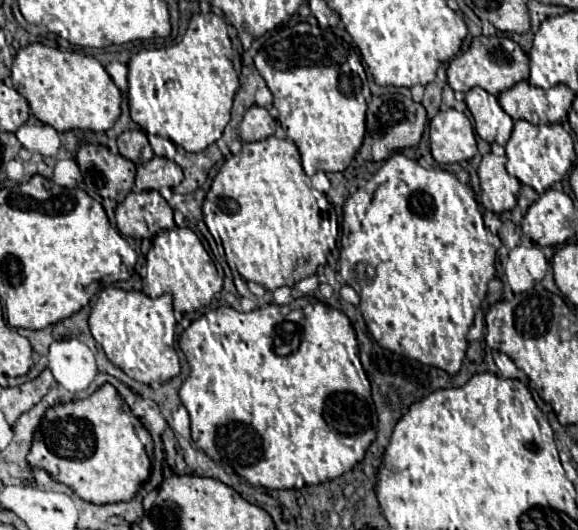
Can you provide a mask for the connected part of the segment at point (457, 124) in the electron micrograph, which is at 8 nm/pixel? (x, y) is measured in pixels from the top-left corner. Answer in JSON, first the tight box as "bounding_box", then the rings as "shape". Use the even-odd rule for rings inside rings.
{"bounding_box":[431,108,477,164],"shape":[[[453,108],[441,110],[431,122],[431,154],[439,164],[471,160],[477,154],[477,140],[469,118]]]}

